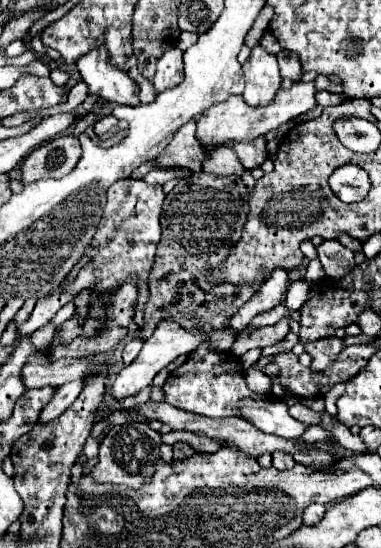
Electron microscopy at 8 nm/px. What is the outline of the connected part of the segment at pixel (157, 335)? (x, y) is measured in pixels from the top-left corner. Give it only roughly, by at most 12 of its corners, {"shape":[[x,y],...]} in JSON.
{"shape":[[160,323],[142,351],[116,375],[112,397],[122,401],[150,387],[176,357],[208,343],[232,349],[228,329],[214,337]]}

